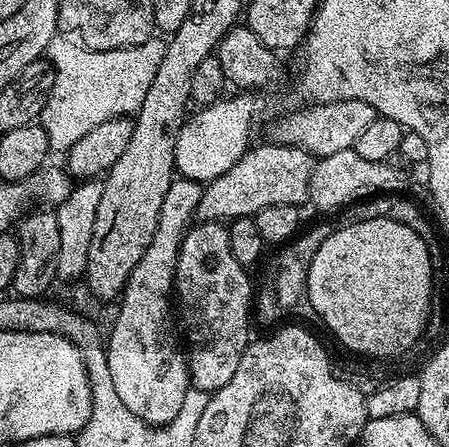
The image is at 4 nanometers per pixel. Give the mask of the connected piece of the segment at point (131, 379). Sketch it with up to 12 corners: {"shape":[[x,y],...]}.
{"shape":[[172,180],[105,341],[121,403],[177,419],[191,385],[171,322],[203,185]]}

